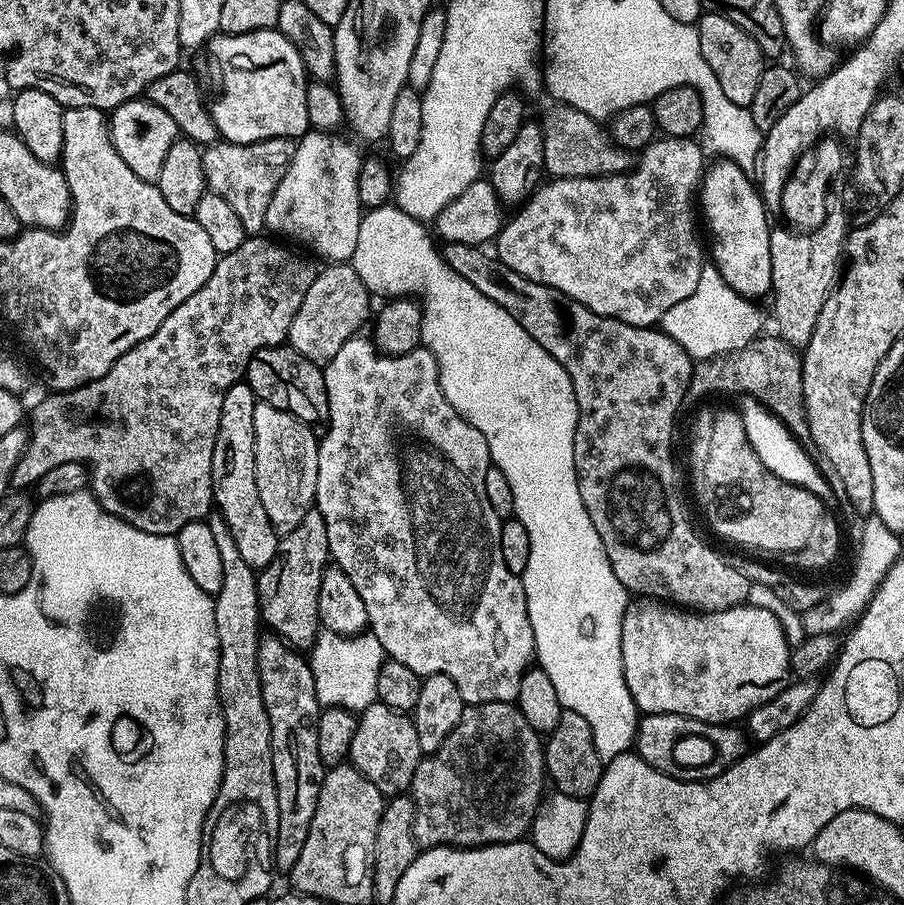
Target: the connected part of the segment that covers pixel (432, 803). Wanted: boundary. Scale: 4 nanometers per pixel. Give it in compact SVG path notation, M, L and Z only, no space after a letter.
M488 702L486 704L467 705L462 718L458 718L458 726L454 726L454 730L450 730L446 742L442 742L442 746L438 746L436 752L427 753L421 759L420 765L414 770L410 795L416 807L414 810L414 838L417 849L427 850L449 846L454 848L483 848L486 844L508 844L511 840L521 839L531 829L532 820L536 817L536 810L540 807L542 797L545 795L544 746L545 741L542 739L541 733L533 730L530 722L526 722L526 718L522 718L522 714L515 703Z

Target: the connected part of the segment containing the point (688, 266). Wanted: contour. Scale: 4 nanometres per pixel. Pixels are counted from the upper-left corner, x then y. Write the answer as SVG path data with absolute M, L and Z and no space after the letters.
M664 136L653 140L651 144L643 148L632 167L616 176L583 176L582 178L566 178L565 180L552 178L547 181L549 184L547 182L541 183L536 191L531 193L523 207L519 209L521 212L513 220L511 217L501 228L500 233L496 235L494 241L496 259L501 260L506 266L510 266L510 270L522 274L522 278L545 284L570 298L574 298L574 302L582 302L582 306L594 310L594 314L602 314L606 318L621 320L630 326L638 326L639 328L659 325L666 310L670 310L676 302L689 298L690 294L697 289L699 275L706 263L705 249L704 252L700 249L700 240L696 237L698 216L694 211L694 197L697 195L700 181L704 178L706 159L704 160L704 152L695 144L696 142L695 139L686 136Z

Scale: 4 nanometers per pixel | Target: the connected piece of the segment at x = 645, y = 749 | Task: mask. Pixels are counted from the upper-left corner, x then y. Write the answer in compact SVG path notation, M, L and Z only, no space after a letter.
M650 712L641 715L636 722L636 743L634 751L636 755L643 758L650 766L654 766L659 772L667 773L672 764L672 758L677 755L675 743L679 739L687 736L701 736L708 739L713 744L714 758L720 765L708 764L704 768L704 772L700 768L692 768L688 772L687 779L692 782L700 782L705 777L711 778L717 776L722 771L721 766L727 766L736 760L742 759L750 750L750 740L743 731L741 733L736 726L728 722L705 722L702 720L689 720L682 712L667 712L666 714L656 714Z

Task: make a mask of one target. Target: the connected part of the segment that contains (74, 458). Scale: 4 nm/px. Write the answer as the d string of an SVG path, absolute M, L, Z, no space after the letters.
M264 234L249 235L242 242L242 246L238 246L238 250L223 253L217 259L210 278L206 278L206 282L201 288L194 290L194 294L190 294L190 298L186 298L186 302L182 302L182 306L175 308L166 318L166 322L162 322L162 326L158 326L158 330L154 330L154 334L150 334L150 338L146 338L142 342L138 342L138 346L126 350L126 354L122 354L122 358L113 362L110 370L106 370L106 374L102 374L102 378L78 386L69 392L52 392L45 400L38 401L36 409L33 412L31 409L30 412L32 424L30 423L28 445L22 458L18 460L18 466L14 466L12 488L27 489L29 487L27 484L42 479L47 472L52 472L55 468L62 467L63 464L89 464L92 467L91 495L104 507L105 512L114 514L118 519L125 520L127 524L146 534L175 536L182 530L182 526L195 520L204 520L214 508L212 459L218 438L218 422L222 418L222 398L226 398L226 390L230 390L230 386L241 383L242 377L248 371L250 358L258 349L278 348L287 341L290 322L294 322L294 314L298 314L298 306L302 306L302 298L306 298L306 290L310 290L318 271L317 265L312 265L306 257L299 256L298 253L291 252L290 249L283 248L280 244L275 244L275 242L280 243L275 239L272 241L267 238L272 239Z

